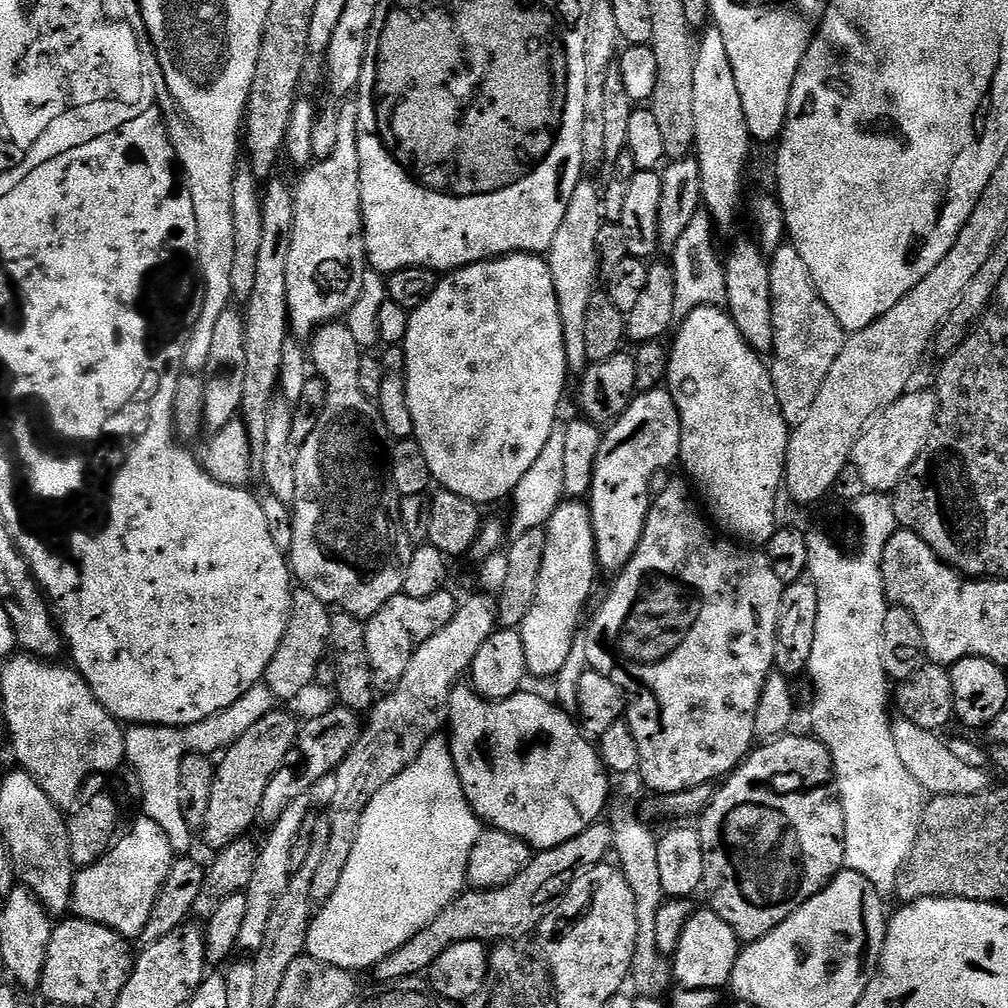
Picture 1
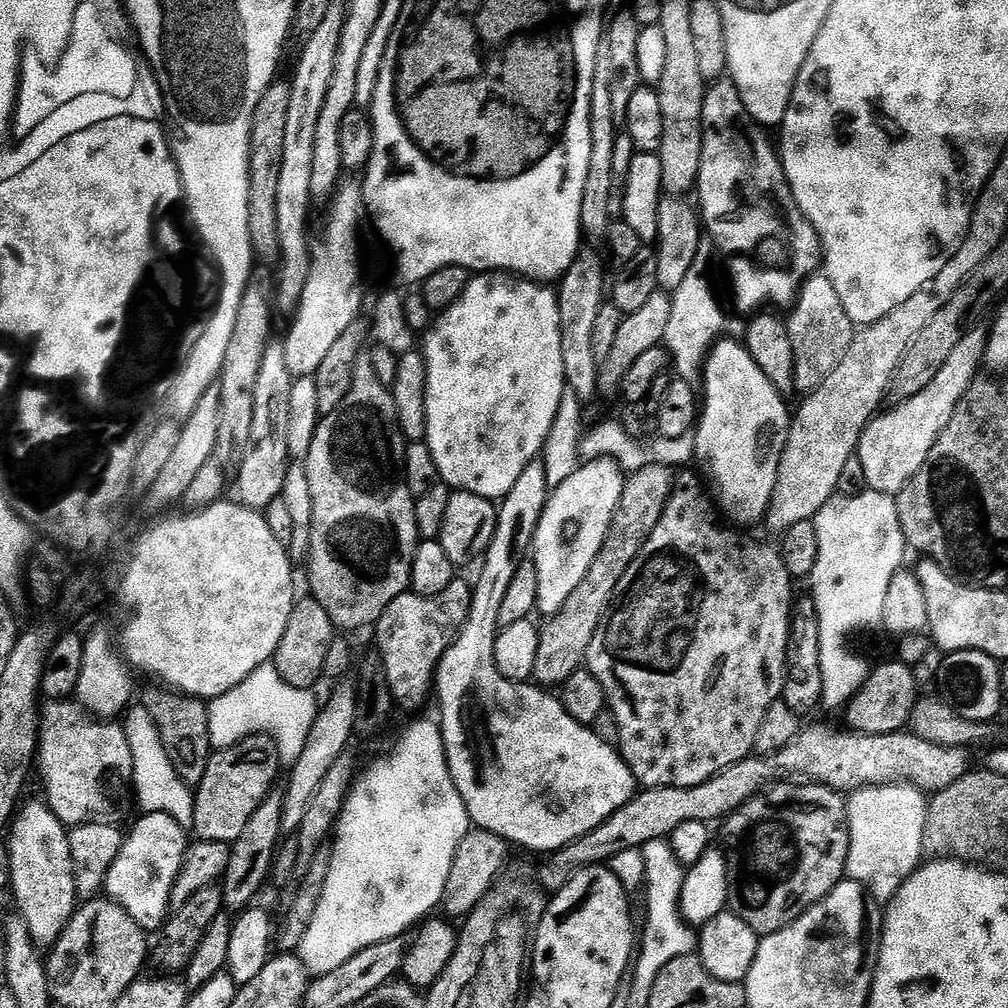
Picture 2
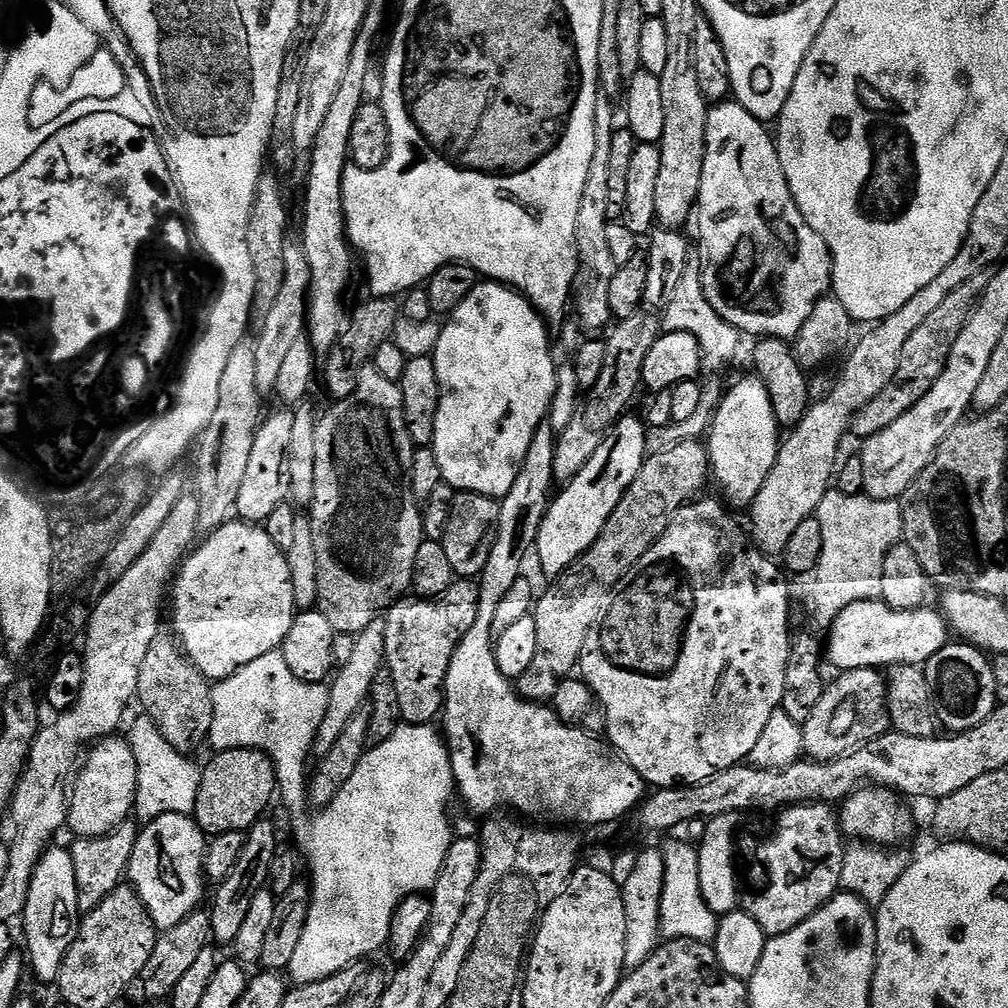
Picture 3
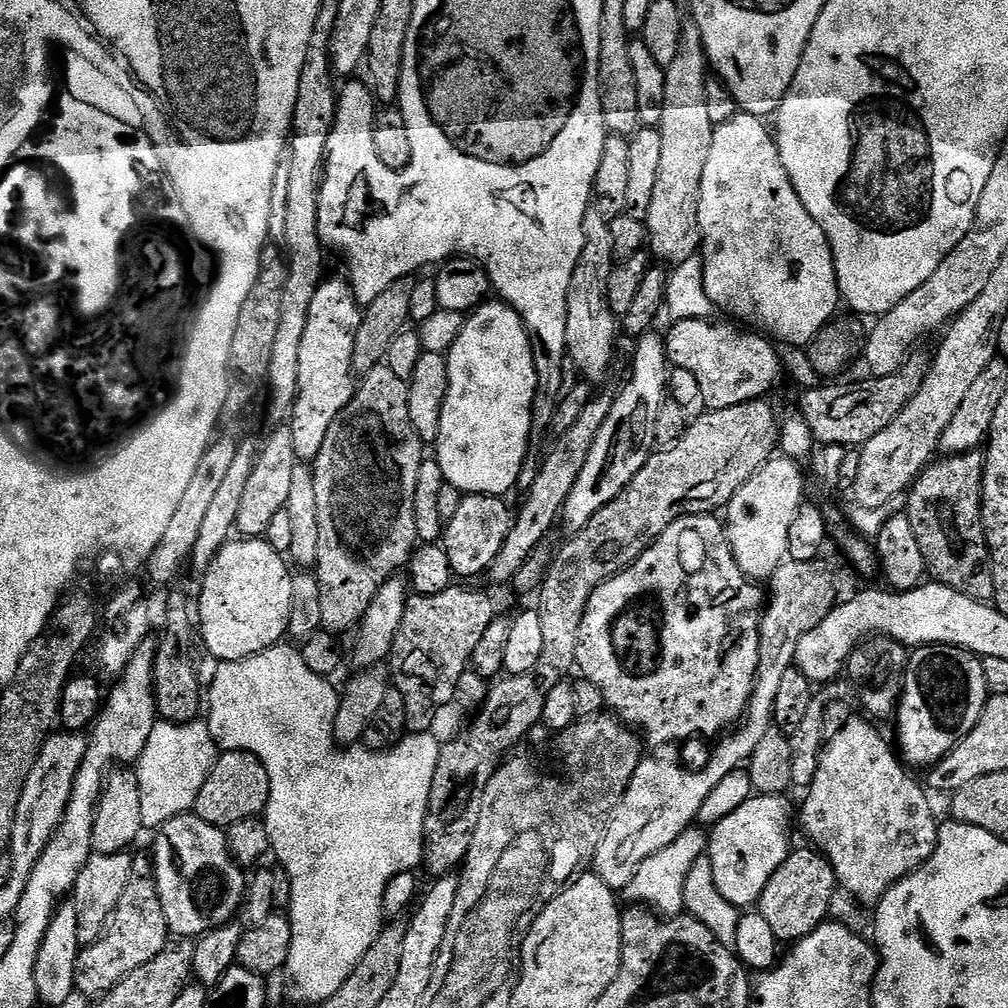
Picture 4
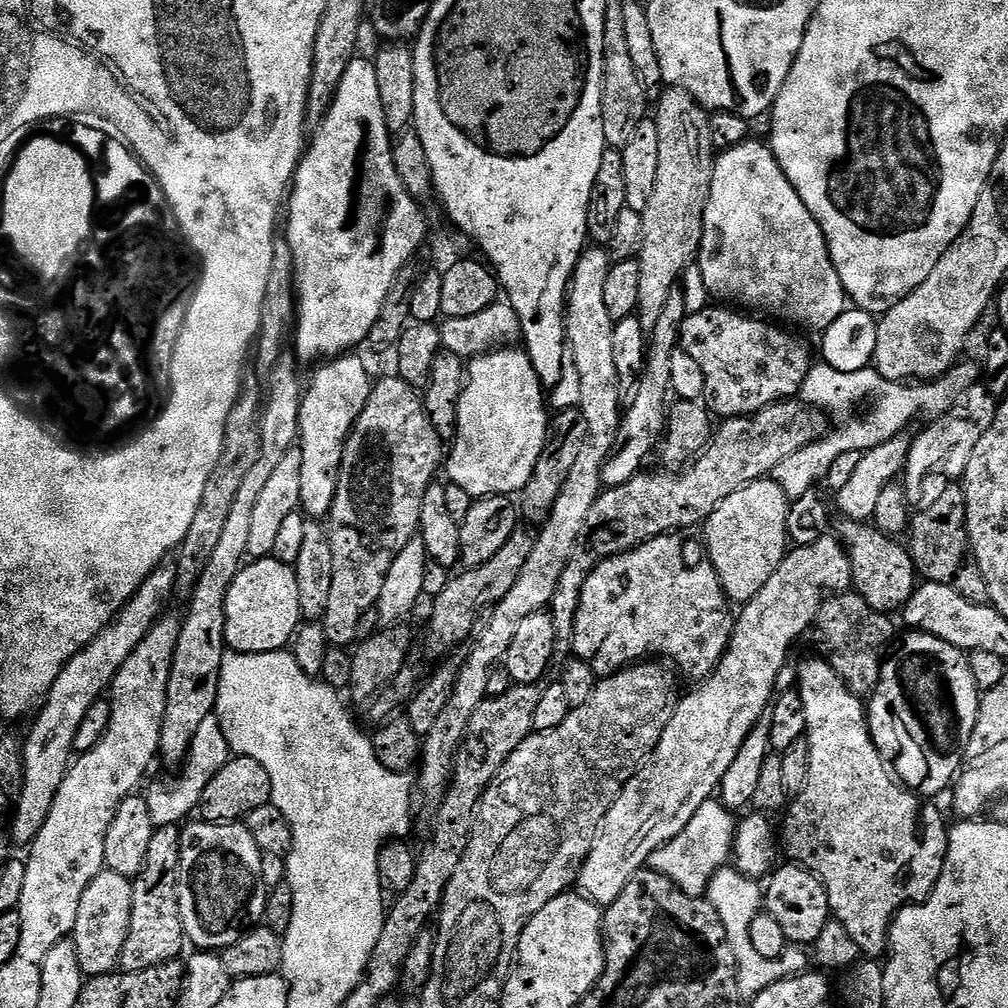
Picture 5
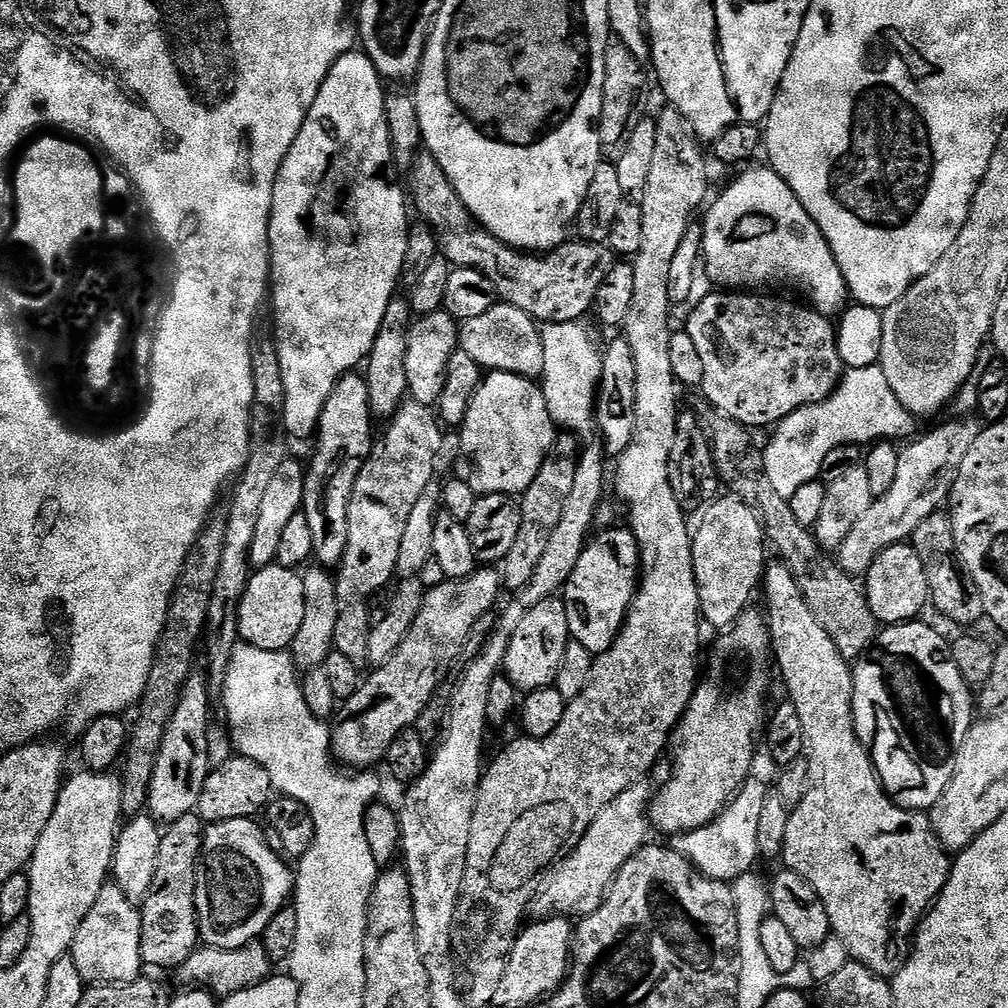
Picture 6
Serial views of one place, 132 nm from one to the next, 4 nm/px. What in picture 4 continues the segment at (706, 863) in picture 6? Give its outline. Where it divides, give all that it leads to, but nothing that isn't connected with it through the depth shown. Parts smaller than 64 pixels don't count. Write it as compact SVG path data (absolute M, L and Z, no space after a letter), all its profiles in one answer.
M700 826L690 827L682 834L678 834L678 838L670 842L670 846L662 846L658 854L650 854L650 858L646 858L642 866L638 866L634 878L630 878L630 882L623 888L623 895L628 895L632 902L664 918L685 915L686 876L690 874L694 862L698 862L698 858L707 853L708 838L709 833Z

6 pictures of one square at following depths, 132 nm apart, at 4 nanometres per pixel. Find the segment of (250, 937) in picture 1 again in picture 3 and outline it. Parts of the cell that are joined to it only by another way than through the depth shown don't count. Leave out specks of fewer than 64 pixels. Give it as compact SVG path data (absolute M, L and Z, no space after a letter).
M376 619L366 626L366 630L355 633L352 650L339 665L338 671L331 677L328 689L328 705L322 718L322 726L318 726L316 741L312 743L313 753L317 757L325 756L338 742L342 730L350 723L350 718L358 714L367 705L368 691L372 688L374 678L385 667L384 651L386 650L386 626L383 619Z

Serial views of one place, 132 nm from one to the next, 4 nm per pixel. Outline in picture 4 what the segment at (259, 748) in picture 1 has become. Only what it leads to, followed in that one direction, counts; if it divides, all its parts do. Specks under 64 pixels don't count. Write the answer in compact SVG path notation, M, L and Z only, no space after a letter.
M220 752L206 784L198 793L194 815L202 818L202 822L210 822L210 826L227 830L234 822L259 817L269 798L270 774L266 774L266 766L262 766L257 756L249 752Z

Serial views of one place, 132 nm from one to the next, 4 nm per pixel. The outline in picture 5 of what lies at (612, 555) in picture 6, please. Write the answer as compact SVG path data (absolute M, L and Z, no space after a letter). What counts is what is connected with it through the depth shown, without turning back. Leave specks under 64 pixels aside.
M680 534L656 536L637 548L602 561L588 575L574 618L570 648L574 656L586 662L597 677L612 676L645 657L673 660L680 667L679 675L691 682L705 680L716 669L728 649L734 620L731 615L728 617L730 601L707 558L705 545L696 540L683 540Z

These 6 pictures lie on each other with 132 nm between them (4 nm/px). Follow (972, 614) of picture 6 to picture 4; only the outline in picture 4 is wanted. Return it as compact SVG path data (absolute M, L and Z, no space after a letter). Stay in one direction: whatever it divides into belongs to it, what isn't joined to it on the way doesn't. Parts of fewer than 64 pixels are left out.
M983 451L959 452L957 456L937 459L912 481L912 487L906 493L906 514L910 518L910 526L914 526L918 546L922 546L927 575L935 583L950 586L970 598L992 602L996 599L996 591L988 539L984 533L983 477Z

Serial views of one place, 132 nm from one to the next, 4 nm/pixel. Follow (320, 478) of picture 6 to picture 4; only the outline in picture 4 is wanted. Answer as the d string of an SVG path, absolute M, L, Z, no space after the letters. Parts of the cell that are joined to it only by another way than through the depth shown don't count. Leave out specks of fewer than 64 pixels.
M343 275L325 278L320 281L314 294L314 302L310 302L310 316L306 322L306 331L302 333L302 347L298 357L298 394L294 402L294 410L290 427L294 434L294 454L297 461L314 462L322 450L322 442L326 442L326 434L330 426L334 426L334 418L346 410L358 387L352 371L354 358L354 338L358 338L362 308L357 304L352 289Z

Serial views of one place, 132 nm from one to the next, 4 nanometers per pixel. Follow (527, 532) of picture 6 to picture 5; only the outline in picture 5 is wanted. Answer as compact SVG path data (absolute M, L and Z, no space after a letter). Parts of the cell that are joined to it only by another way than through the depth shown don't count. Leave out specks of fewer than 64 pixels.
M579 407L557 411L548 421L548 441L544 444L542 454L526 482L526 486L518 496L518 512L535 526L543 525L547 520L558 494L562 490L562 482L570 475L570 466L574 466L578 454L582 450L582 442L586 438L586 418L582 418Z

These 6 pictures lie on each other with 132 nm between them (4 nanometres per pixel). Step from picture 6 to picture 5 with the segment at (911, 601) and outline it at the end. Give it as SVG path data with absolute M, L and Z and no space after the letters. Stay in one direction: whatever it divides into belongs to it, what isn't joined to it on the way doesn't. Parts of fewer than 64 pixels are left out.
M837 519L834 524L834 535L844 548L844 554L850 562L852 571L852 588L874 610L885 614L896 614L916 593L918 573L912 554L899 539L887 536L868 522Z

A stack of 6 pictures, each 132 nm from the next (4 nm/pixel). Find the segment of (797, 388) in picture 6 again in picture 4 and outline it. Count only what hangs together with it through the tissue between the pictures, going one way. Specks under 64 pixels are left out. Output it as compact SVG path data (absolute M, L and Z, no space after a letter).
M711 319L678 320L666 332L664 345L668 351L668 362L672 368L690 370L694 378L698 378L700 399L703 407L708 410L726 410L730 406L745 404L751 400L767 397L768 391L779 382L782 377L782 356L777 345L769 337L757 334L752 330L745 330L740 326L728 324L712 324Z

